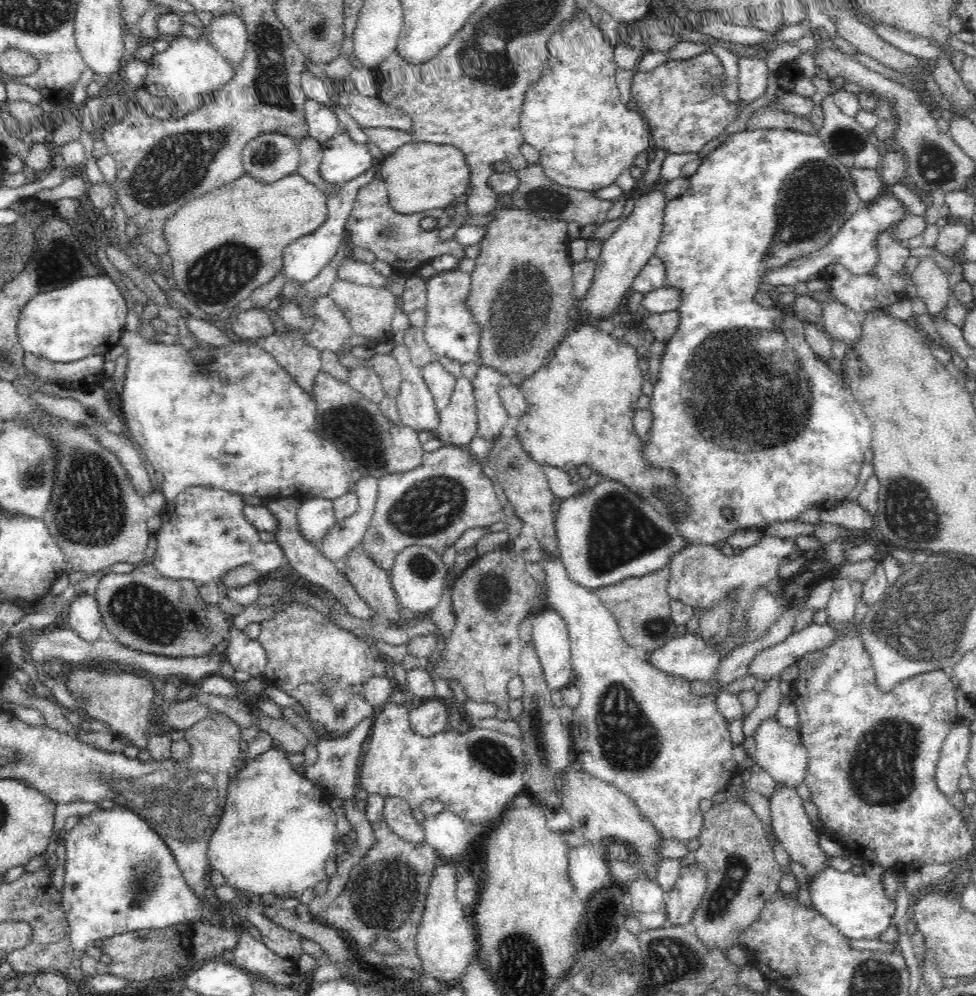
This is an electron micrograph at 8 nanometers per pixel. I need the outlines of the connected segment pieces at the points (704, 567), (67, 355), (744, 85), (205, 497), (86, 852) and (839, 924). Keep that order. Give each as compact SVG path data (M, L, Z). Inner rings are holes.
M763 532L761 540L744 550L734 551L725 555L716 546L706 544L689 544L669 558L671 577L668 592L674 600L679 600L694 608L698 613L702 610L712 610L722 596L732 596L733 609L730 611L729 634L741 630L745 620L746 606L754 594L754 590L768 586L778 580L778 568L789 560L802 557L803 552L795 543L794 538L772 538Z
M108 277L80 278L70 286L38 293L22 309L17 326L20 347L52 363L70 363L119 347L125 334L128 309L118 286Z
M742 56L737 58L738 75L738 102L745 106L760 98L768 80L766 60L758 57Z
M190 486L177 498L163 507L161 511L161 527L156 537L156 552L153 565L166 578L174 580L194 581L198 585L217 583L233 568L252 564L261 573L268 573L286 564L286 556L282 547L276 542L263 542L258 537L259 530L250 524L243 513L242 495L204 486Z
M120 805L95 810L88 816L79 818L76 826L67 831L64 843L67 860L61 905L70 925L71 945L81 958L81 970L86 977L98 973L96 961L87 953L87 947L92 941L138 930L184 926L190 920L201 922L201 918L213 920L215 900L207 900L205 897L200 899L198 895L194 895L166 842L134 811Z
M863 860L861 866L865 869L864 876L828 867L822 869L816 878L809 880L807 885L812 897L811 906L827 918L842 936L854 940L860 938L872 940L892 924L896 902L886 897L886 891L882 887L882 875L886 869L878 863L868 863Z

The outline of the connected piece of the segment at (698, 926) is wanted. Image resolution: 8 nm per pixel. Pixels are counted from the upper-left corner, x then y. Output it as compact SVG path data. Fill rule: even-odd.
M725 800L705 813L698 836L700 848L693 861L706 871L706 892L691 923L695 935L708 947L726 950L738 944L738 932L758 920L765 904L779 893L783 878L771 840L754 809L740 800Z

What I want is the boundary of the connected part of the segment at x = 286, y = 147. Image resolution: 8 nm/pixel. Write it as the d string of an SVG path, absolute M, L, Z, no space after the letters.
M259 134L242 150L244 172L264 184L296 173L300 150L290 135Z

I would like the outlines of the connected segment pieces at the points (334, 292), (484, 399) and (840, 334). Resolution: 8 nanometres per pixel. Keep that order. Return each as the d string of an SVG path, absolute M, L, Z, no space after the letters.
M338 279L331 284L330 292L328 292L330 300L338 305L338 309L344 313L352 332L370 339L374 346L377 342L391 338L392 336L392 320L396 311L396 295L386 288L378 288L377 286L359 285L348 280Z
M482 365L478 376L471 382L476 398L477 432L489 442L494 442L508 424L509 415L498 390L510 384L509 379L506 375L498 373L498 370Z
M836 300L820 305L823 329L830 339L852 347L862 337L863 314L854 312L849 306Z

